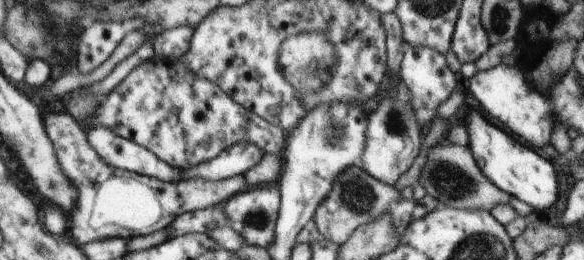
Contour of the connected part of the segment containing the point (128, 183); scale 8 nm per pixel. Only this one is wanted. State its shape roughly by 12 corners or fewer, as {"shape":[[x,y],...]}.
{"shape":[[69,112],[45,114],[79,189],[68,236],[135,239],[248,188],[109,165]]}

